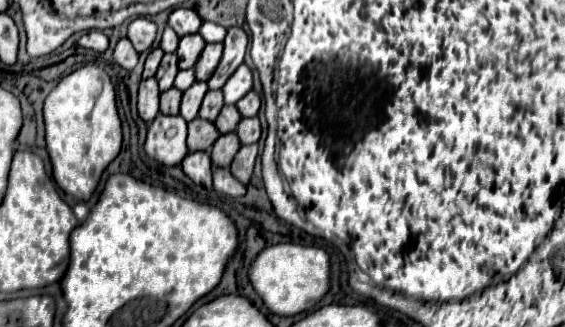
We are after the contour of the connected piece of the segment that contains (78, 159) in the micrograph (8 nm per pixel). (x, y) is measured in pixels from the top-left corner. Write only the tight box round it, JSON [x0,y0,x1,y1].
[42,64,122,200]

